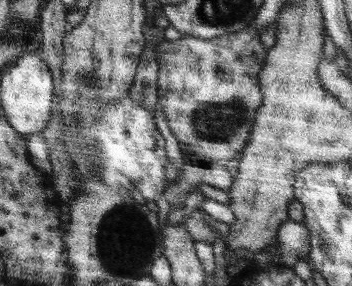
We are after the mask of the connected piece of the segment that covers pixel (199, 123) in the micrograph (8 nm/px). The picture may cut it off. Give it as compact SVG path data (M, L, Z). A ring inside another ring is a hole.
M251 23L248 27L242 29L242 31L220 35L212 39L183 35L177 40L166 39L156 46L155 52L158 62L157 95L160 98L162 113L164 113L164 117L166 117L166 123L168 127L170 127L172 135L178 140L181 151L183 149L186 155L189 155L189 153L198 153L200 158L196 158L196 161L200 163L208 161L209 164L209 162L219 163L222 161L226 164L233 165L235 162L234 155L236 155L240 149L244 149L246 145L254 123L254 118L256 117L256 110L260 107L263 98L260 93L258 73L260 73L266 61L266 49L262 47L262 43L260 43L260 39L258 39L258 32L260 31L256 31L255 26Z

